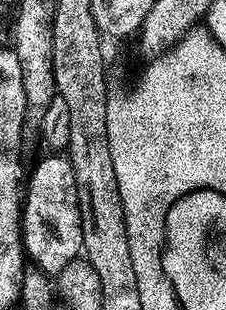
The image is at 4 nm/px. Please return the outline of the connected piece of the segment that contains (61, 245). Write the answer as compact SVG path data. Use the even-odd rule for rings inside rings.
M46 154L42 161L35 166L34 169L29 169L28 179L24 184L24 199L22 201L22 247L25 255L28 257L35 269L39 272L45 272L47 274L56 274L60 270L64 270L64 266L68 266L68 262L79 259L80 253L82 252L82 223L80 222L80 202L78 201L78 195L76 194L76 174L72 174L72 162L65 155L62 154Z

